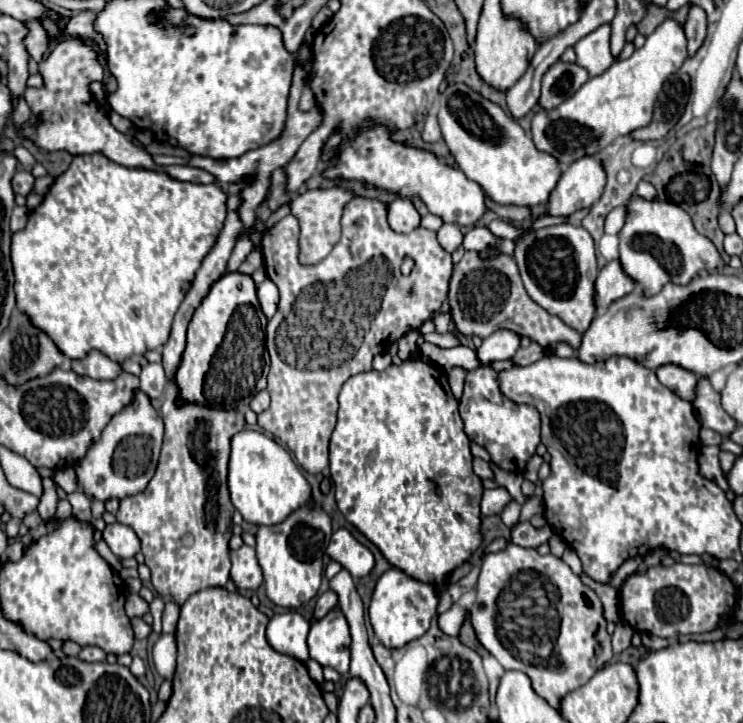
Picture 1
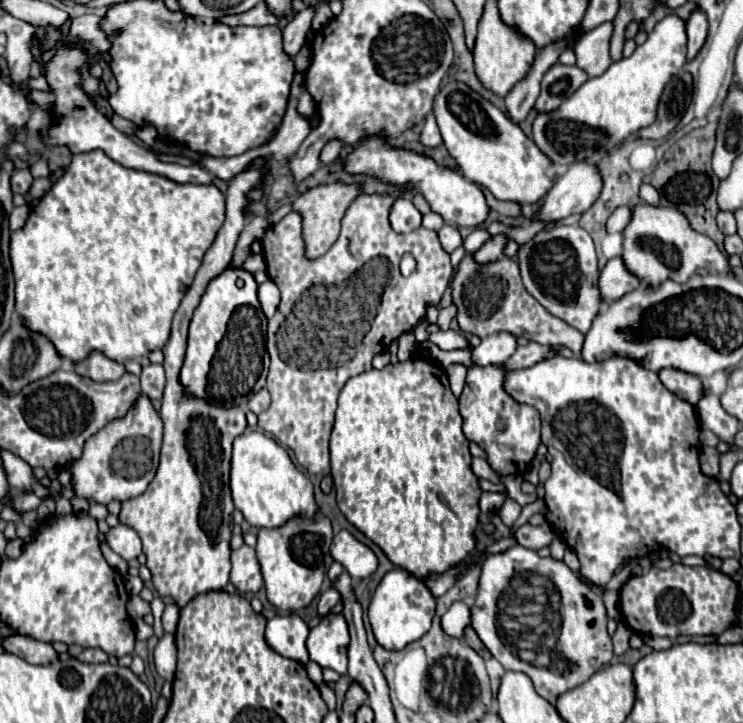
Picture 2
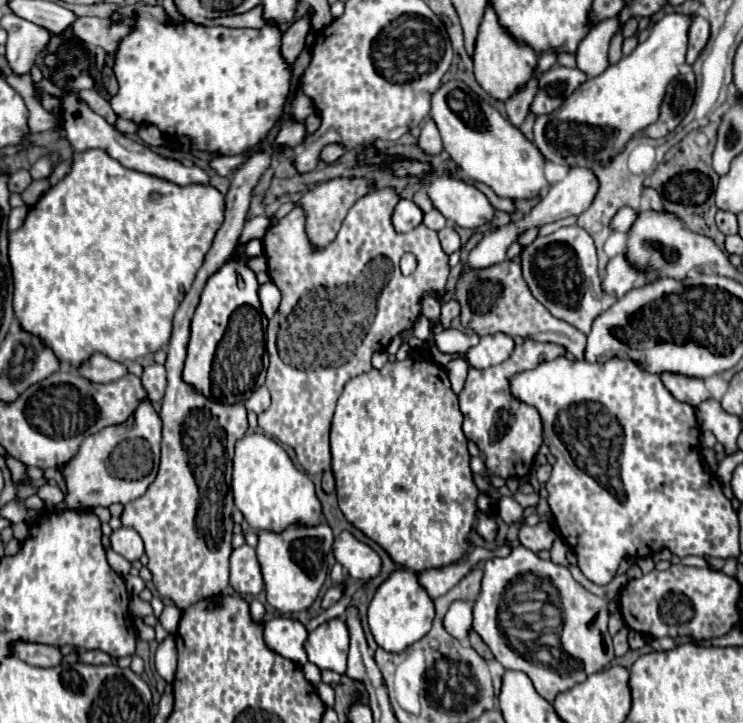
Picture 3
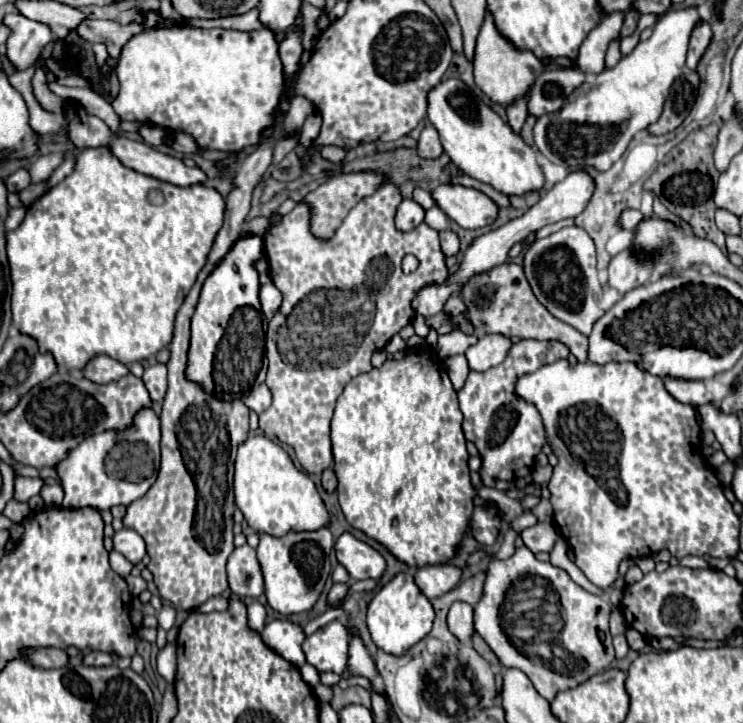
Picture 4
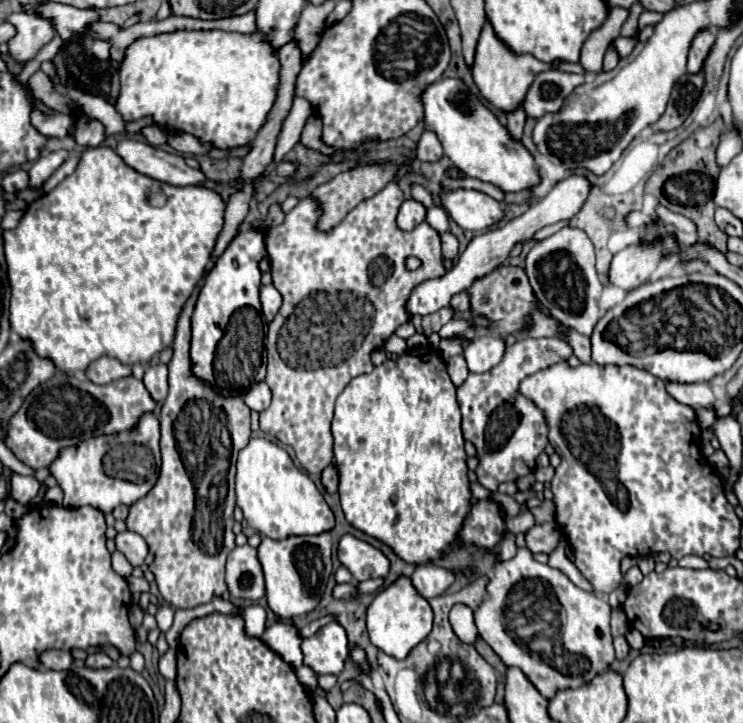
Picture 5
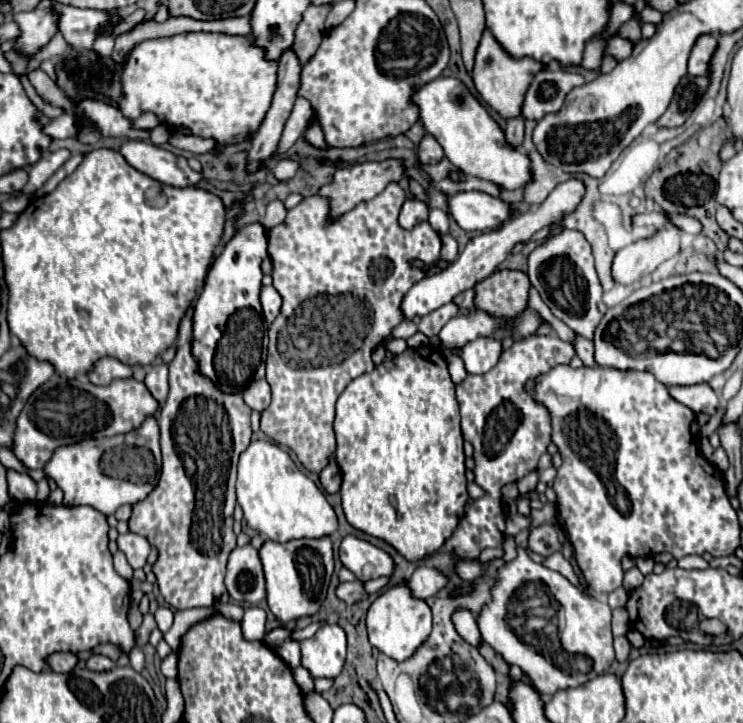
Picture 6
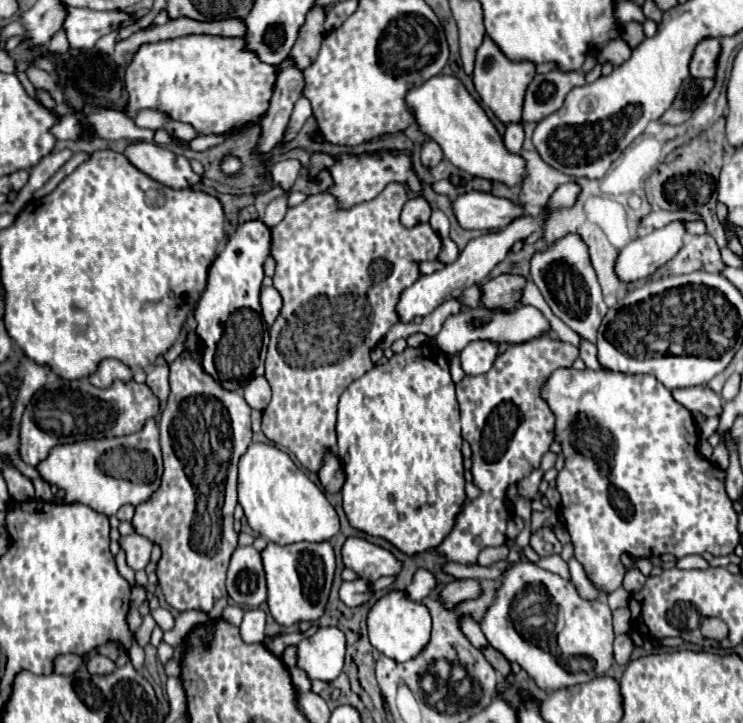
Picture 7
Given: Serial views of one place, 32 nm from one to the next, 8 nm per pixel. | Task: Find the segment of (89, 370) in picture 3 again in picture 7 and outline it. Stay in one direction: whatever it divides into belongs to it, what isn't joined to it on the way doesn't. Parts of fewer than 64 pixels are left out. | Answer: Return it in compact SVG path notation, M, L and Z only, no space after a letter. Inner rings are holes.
M102 360L98 364L98 370L88 378L94 386L108 388L114 380L122 380L122 382L132 380L132 370L126 364L120 364L120 360Z

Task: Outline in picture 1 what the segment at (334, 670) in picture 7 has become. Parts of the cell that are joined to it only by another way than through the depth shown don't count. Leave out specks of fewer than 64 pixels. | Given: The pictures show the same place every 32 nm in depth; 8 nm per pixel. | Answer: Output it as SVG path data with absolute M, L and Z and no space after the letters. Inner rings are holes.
M332 608L332 612L328 612L322 620L310 626L310 658L322 666L332 666L342 676L348 676L350 644L352 638L348 636L348 622L340 608Z

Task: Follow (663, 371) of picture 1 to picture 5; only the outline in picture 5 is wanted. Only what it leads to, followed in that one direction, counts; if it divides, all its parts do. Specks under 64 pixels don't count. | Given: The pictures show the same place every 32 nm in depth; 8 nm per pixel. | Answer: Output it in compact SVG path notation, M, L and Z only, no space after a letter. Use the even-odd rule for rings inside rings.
M666 382L666 390L672 398L678 402L698 410L698 408L710 408L714 406L714 394L708 388L706 382L696 382L696 384L676 384L676 382Z

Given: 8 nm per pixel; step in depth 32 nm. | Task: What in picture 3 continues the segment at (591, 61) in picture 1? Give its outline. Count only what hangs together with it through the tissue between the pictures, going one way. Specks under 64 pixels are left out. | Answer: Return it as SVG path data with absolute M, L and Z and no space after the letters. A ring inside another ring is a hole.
M618 18L602 20L594 28L590 28L590 32L584 36L584 40L578 44L576 50L576 62L582 72L586 72L588 76L600 76L600 72L604 72L610 66L608 44L610 38L616 34L616 30Z

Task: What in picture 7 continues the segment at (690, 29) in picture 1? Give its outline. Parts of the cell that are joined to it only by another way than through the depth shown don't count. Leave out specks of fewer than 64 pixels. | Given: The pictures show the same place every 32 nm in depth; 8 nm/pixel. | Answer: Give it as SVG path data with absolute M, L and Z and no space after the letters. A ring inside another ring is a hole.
M718 38L700 40L690 60L690 76L692 78L714 78L718 52L720 52Z

